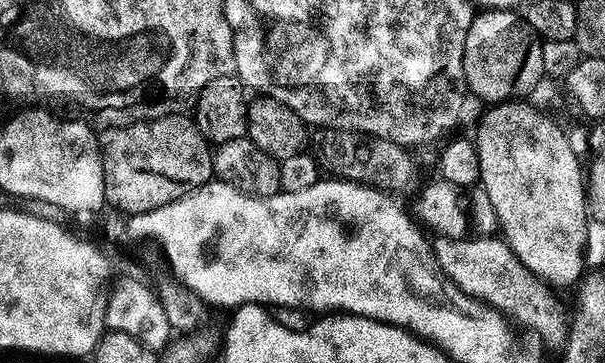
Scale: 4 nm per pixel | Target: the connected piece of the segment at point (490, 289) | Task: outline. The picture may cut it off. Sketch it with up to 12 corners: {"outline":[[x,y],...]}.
{"outline":[[498,237],[435,238],[437,270],[546,343],[565,344],[553,290]]}

